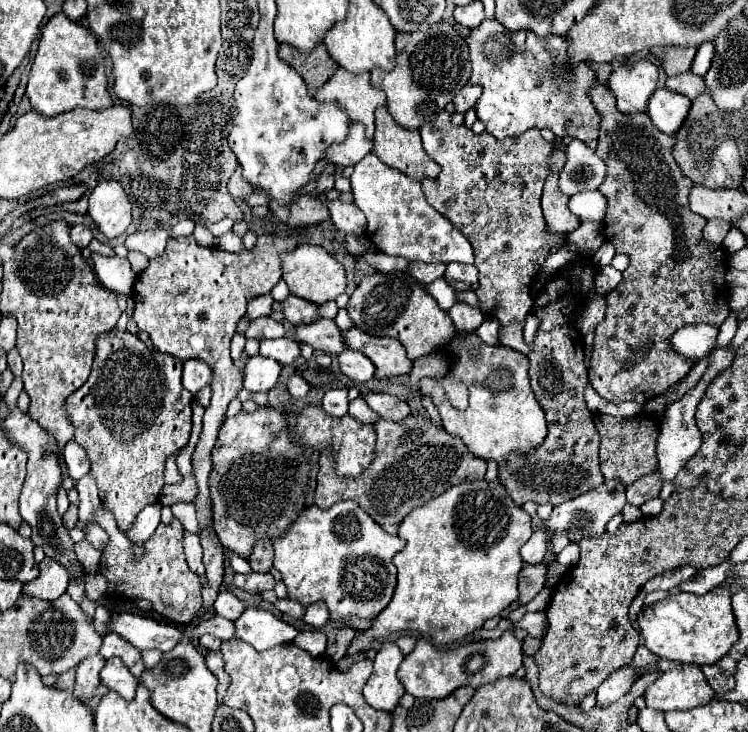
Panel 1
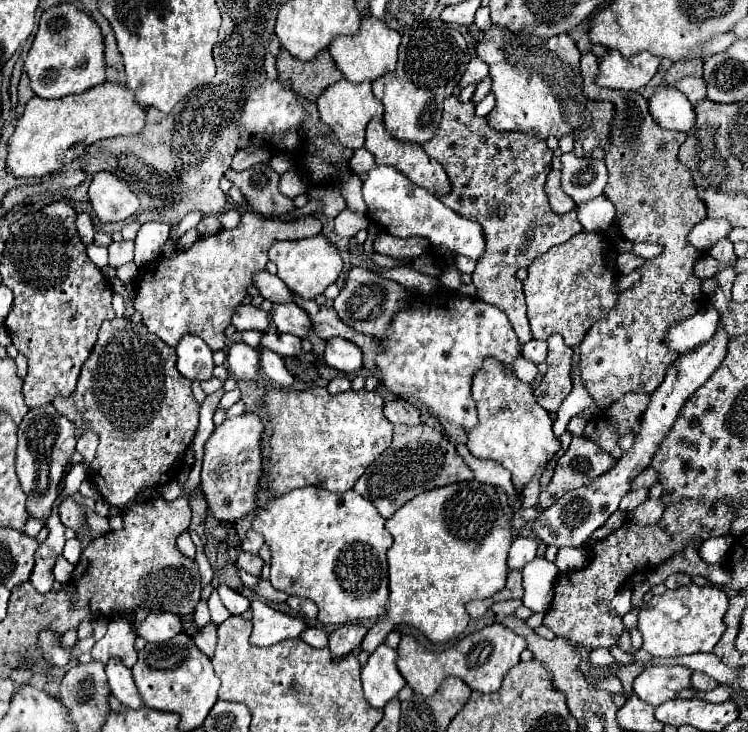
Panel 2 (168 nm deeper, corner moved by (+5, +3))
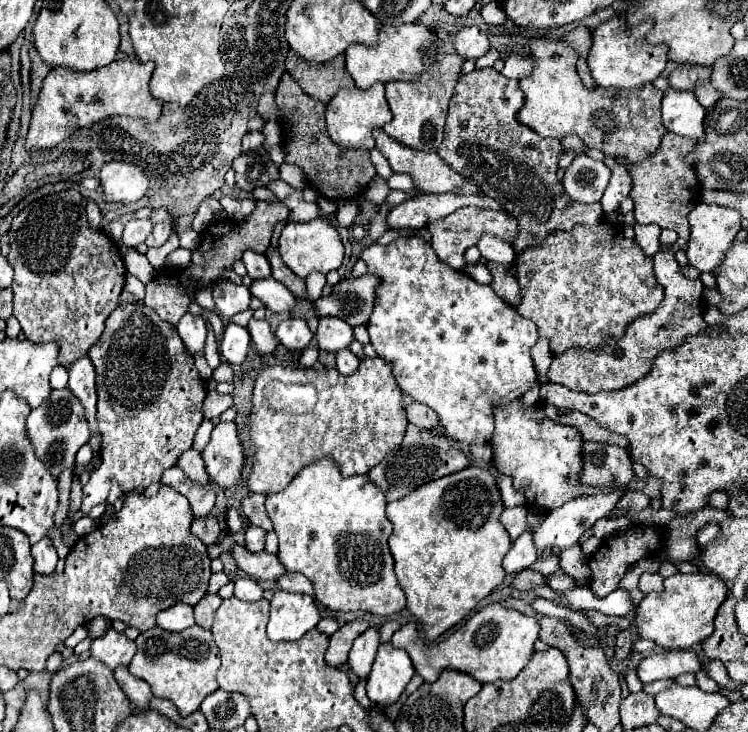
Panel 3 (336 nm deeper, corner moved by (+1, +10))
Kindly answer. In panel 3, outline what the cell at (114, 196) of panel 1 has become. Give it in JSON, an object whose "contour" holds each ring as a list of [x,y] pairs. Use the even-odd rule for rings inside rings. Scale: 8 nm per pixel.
{"contour":[[[111,160],[101,170],[101,186],[107,202],[129,204],[145,196],[149,178],[137,164]]]}

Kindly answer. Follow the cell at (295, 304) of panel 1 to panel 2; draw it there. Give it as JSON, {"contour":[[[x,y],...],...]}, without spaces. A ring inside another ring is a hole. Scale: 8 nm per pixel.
{"contour":[[[261,271],[255,275],[255,287],[261,291],[261,295],[273,303],[293,303],[293,293],[287,289],[287,285],[267,271]]]}

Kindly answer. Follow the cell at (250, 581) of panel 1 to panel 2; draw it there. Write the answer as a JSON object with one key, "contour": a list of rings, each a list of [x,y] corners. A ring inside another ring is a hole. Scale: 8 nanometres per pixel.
{"contour":[[[241,551],[239,557],[237,557],[237,563],[235,563],[239,569],[247,571],[249,575],[255,575],[255,577],[261,577],[261,569],[263,569],[263,561],[259,555],[251,555],[251,553],[245,553]]]}

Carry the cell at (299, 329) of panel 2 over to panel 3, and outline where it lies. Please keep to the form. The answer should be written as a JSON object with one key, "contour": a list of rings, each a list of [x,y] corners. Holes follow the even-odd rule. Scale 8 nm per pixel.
{"contour":[[[271,276],[261,278],[261,280],[253,280],[249,290],[255,298],[259,298],[265,304],[265,308],[269,308],[273,312],[283,314],[283,312],[289,312],[295,306],[293,294],[281,282],[277,282]]]}

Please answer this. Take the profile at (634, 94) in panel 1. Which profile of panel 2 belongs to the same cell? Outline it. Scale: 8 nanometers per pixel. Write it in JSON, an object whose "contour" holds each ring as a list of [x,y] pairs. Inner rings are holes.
{"contour":[[[609,51],[609,55],[599,63],[597,83],[609,89],[621,91],[637,91],[647,85],[659,69],[659,57],[643,51],[631,59],[621,57],[617,51]]]}

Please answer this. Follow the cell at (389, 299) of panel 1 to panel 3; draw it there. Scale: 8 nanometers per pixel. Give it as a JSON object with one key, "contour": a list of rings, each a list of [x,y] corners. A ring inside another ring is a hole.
{"contour":[[[377,276],[345,278],[333,286],[331,296],[321,296],[313,304],[317,316],[337,316],[349,326],[367,324],[375,300]]]}

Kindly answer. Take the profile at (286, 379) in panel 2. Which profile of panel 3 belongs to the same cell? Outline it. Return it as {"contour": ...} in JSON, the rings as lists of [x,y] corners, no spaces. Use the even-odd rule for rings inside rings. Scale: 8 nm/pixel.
{"contour":[[[251,318],[247,324],[247,330],[249,330],[249,334],[251,334],[251,338],[253,338],[253,342],[261,354],[271,354],[277,348],[279,342],[277,342],[275,334],[271,332],[267,320]]]}

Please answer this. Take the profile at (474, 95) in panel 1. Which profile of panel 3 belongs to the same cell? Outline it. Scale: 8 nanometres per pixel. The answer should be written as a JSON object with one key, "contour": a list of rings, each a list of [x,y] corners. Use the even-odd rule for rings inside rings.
{"contour":[[[467,26],[457,30],[451,36],[451,44],[457,50],[457,54],[465,58],[479,58],[489,50],[489,40],[477,26]]]}

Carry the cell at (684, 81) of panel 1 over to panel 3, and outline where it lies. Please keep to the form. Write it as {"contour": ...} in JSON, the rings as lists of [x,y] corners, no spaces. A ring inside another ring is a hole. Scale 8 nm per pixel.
{"contour":[[[703,82],[703,84],[699,84],[699,88],[695,90],[695,96],[697,96],[699,104],[705,106],[705,108],[711,108],[717,100],[723,98],[723,94],[717,92],[717,90],[711,86],[711,82]]]}

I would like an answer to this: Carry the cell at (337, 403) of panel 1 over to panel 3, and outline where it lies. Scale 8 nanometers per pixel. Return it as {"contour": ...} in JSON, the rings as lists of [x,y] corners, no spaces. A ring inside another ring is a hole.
{"contour":[[[341,348],[337,354],[335,354],[335,358],[337,358],[337,370],[345,376],[349,376],[351,372],[355,372],[357,370],[357,366],[359,366],[359,358],[349,350],[349,348]]]}

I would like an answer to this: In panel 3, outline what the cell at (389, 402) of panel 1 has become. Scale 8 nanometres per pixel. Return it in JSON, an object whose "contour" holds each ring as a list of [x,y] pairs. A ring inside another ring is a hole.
{"contour":[[[413,402],[409,406],[405,406],[407,410],[407,418],[411,424],[419,426],[419,428],[425,428],[425,430],[435,430],[439,426],[439,418],[437,414],[429,408],[429,406],[423,406],[421,402]]]}

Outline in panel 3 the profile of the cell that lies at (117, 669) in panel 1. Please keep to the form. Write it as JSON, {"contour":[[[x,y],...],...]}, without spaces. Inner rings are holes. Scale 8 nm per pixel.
{"contour":[[[117,668],[117,670],[115,670],[115,676],[117,676],[121,688],[125,690],[127,698],[131,700],[131,704],[133,704],[135,708],[139,708],[139,710],[147,710],[147,708],[149,708],[149,702],[151,702],[151,698],[153,698],[151,686],[149,686],[147,682],[143,682],[143,680],[131,676],[127,668]]]}

